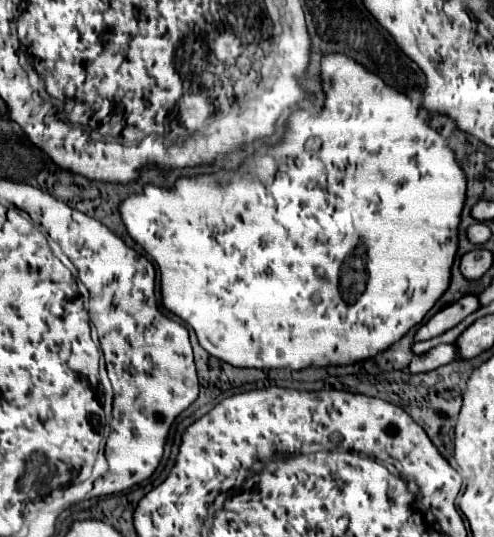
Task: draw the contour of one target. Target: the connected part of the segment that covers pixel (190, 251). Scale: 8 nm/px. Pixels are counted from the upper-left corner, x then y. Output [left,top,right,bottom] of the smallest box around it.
[119,54,467,370]

